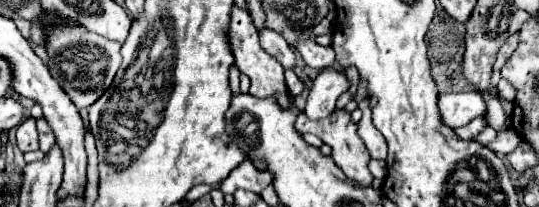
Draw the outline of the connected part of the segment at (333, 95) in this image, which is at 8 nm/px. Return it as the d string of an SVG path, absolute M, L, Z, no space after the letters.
M324 69L312 81L312 89L306 101L304 115L308 119L324 119L334 113L336 99L348 89L346 75L336 69Z

